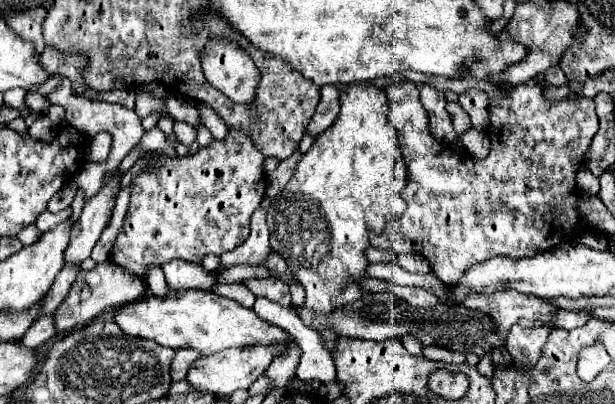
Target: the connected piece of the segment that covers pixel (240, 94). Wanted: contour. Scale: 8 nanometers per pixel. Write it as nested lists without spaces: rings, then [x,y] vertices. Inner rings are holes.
[[[208,42],[202,52],[202,69],[209,84],[234,103],[254,102],[254,88],[260,80],[260,72],[252,58],[236,44]]]

